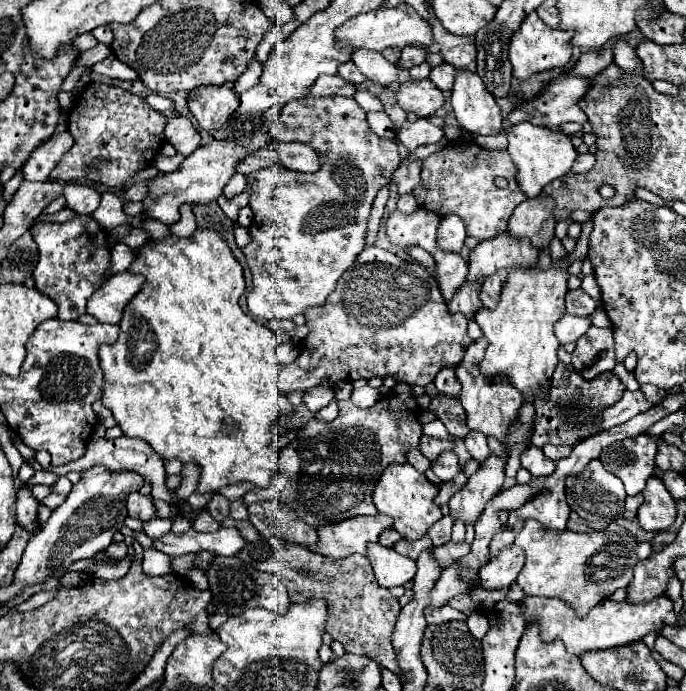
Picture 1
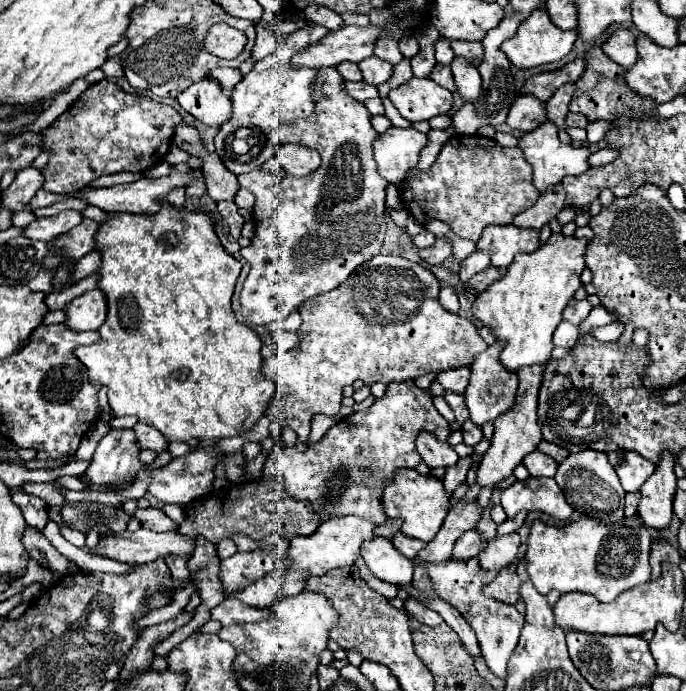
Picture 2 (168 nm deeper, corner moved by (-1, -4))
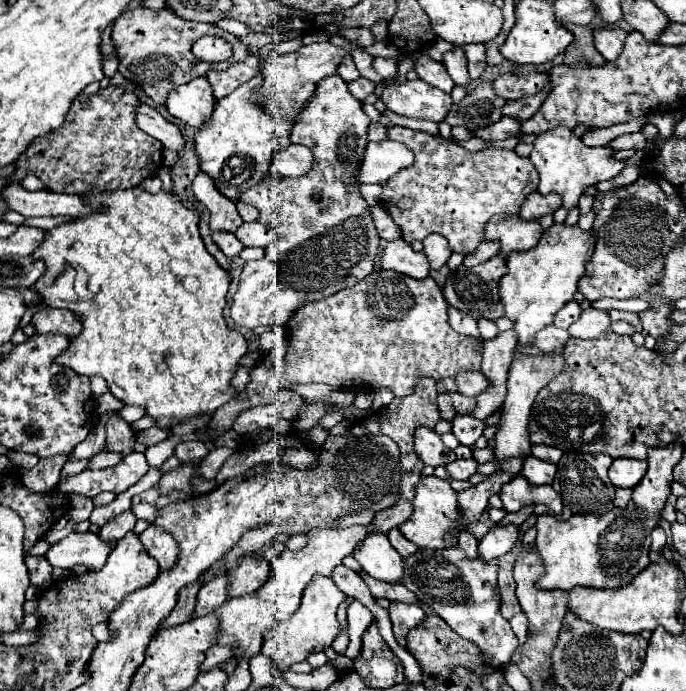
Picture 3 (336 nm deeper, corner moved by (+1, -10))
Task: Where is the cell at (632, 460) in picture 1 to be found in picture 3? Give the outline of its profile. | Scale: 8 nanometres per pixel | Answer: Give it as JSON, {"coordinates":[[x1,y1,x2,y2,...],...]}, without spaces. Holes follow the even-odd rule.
{"coordinates":[[614,459,608,477,616,487,636,487,636,483,646,475,646,461,638,459]]}

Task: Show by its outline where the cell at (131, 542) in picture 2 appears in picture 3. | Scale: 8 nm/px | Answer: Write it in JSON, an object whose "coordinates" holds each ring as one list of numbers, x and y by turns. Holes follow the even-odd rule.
{"coordinates":[[92,531,70,533,62,541,54,543,44,557,60,569,72,569,76,565,84,565,88,569,102,569,114,547,114,541,104,541,98,533]]}

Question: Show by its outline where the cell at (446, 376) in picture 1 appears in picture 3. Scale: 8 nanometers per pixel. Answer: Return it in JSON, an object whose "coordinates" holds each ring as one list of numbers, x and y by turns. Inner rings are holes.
{"coordinates":[[462,371,454,377,454,381,458,393,466,397,478,397,488,387,488,379,480,371]]}

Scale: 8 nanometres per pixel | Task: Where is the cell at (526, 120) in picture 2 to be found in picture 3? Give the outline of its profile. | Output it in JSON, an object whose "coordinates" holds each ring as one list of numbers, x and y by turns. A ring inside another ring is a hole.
{"coordinates":[[502,117,500,123,494,123,494,127,478,129,476,137,496,141,496,139,508,139,508,137,518,137,522,135,522,121,516,117]]}

